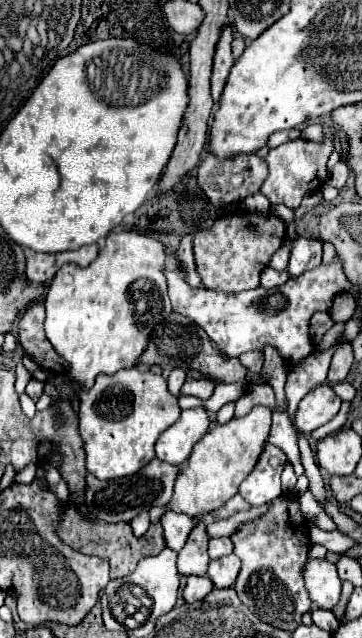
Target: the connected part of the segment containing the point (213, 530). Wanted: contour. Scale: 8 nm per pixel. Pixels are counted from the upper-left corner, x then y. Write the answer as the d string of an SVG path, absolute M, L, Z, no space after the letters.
M268 502L260 507L252 507L248 511L238 512L231 518L209 524L207 525L207 533L211 538L223 536L229 537L243 522L250 522L251 520L265 514L270 505L271 502Z

